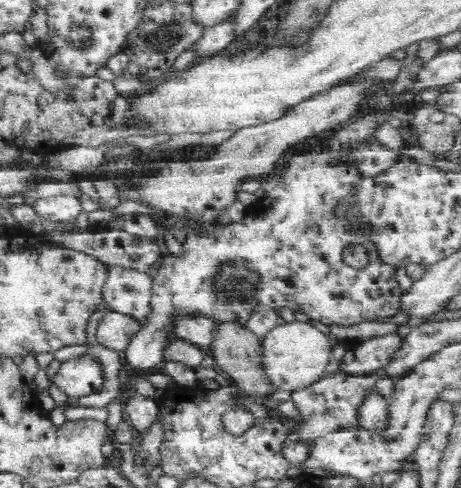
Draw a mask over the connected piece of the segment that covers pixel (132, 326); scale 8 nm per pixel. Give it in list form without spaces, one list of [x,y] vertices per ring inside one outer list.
[[[109,311],[102,320],[97,331],[100,345],[111,350],[124,351],[130,345],[132,338],[139,332],[142,325],[129,315]]]

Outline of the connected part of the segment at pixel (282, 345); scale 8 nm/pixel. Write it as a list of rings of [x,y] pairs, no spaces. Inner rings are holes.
[[[281,321],[279,326],[270,329],[270,333],[264,336],[262,349],[264,349],[264,366],[266,374],[274,387],[287,394],[296,390],[307,388],[315,384],[323,377],[329,377],[326,367],[330,364],[330,354],[334,343],[326,334],[322,334],[318,328],[314,328],[311,322],[292,322],[292,324]]]

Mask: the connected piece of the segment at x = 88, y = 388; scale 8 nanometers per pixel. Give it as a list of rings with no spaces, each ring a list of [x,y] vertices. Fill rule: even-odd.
[[[86,354],[61,363],[52,384],[66,393],[73,403],[84,396],[100,393],[104,382],[102,365]]]

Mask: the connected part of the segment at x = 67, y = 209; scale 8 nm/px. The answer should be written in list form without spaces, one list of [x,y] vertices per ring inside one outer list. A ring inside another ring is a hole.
[[[58,195],[36,199],[32,206],[39,216],[50,222],[75,222],[76,216],[83,210],[80,202],[80,197]]]

